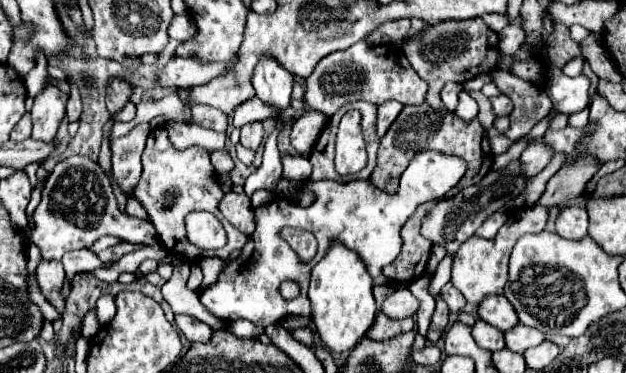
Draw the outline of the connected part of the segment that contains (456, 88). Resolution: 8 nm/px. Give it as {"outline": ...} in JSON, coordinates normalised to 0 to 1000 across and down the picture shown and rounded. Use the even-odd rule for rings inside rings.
{"outline":[[[712,225],[703,247],[706,257],[706,273],[712,279],[712,290],[722,300],[728,290],[728,273],[732,273],[732,247],[738,241],[738,225]]]}

